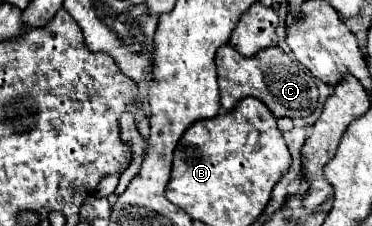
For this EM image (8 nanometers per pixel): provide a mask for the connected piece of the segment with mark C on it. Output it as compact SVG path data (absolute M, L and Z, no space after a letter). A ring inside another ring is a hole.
M222 46L216 52L218 84L220 84L220 102L226 110L232 110L242 98L254 96L262 100L276 118L304 118L314 112L318 100L318 88L314 76L302 64L294 62L280 48L266 48L252 58L240 56L232 46Z

